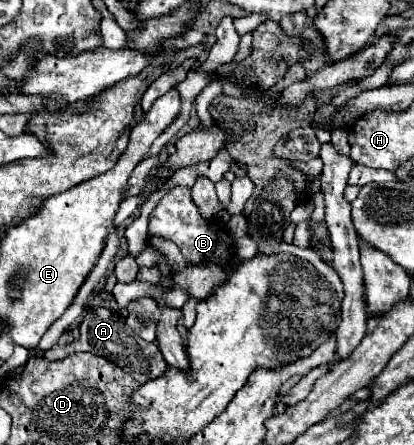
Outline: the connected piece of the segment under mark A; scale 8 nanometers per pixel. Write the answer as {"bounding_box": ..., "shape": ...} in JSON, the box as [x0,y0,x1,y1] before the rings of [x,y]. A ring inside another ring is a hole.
{"bounding_box":[43,292,169,384],"shape":[[[95,292],[95,298],[91,298],[89,306],[85,306],[85,312],[83,312],[83,322],[79,326],[79,336],[71,342],[71,344],[65,344],[65,346],[53,346],[49,350],[43,352],[43,360],[59,360],[59,358],[65,358],[73,352],[93,352],[93,354],[99,354],[99,356],[105,356],[107,360],[115,362],[119,368],[123,368],[127,374],[131,374],[137,382],[145,384],[149,380],[155,380],[159,376],[163,376],[163,372],[169,368],[167,362],[163,360],[157,344],[153,342],[145,342],[141,340],[125,322],[125,318],[113,310],[111,306],[115,304],[113,300],[113,294],[109,292]]]}

